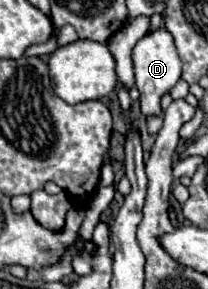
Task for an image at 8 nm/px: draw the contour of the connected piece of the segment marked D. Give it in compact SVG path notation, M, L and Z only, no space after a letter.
M160 27L146 33L132 49L132 61L134 61L134 71L136 71L136 87L140 91L142 113L156 115L160 113L160 97L176 85L182 73L182 63L180 63L180 57L176 55L176 45L172 43L172 35L168 35L168 29Z

